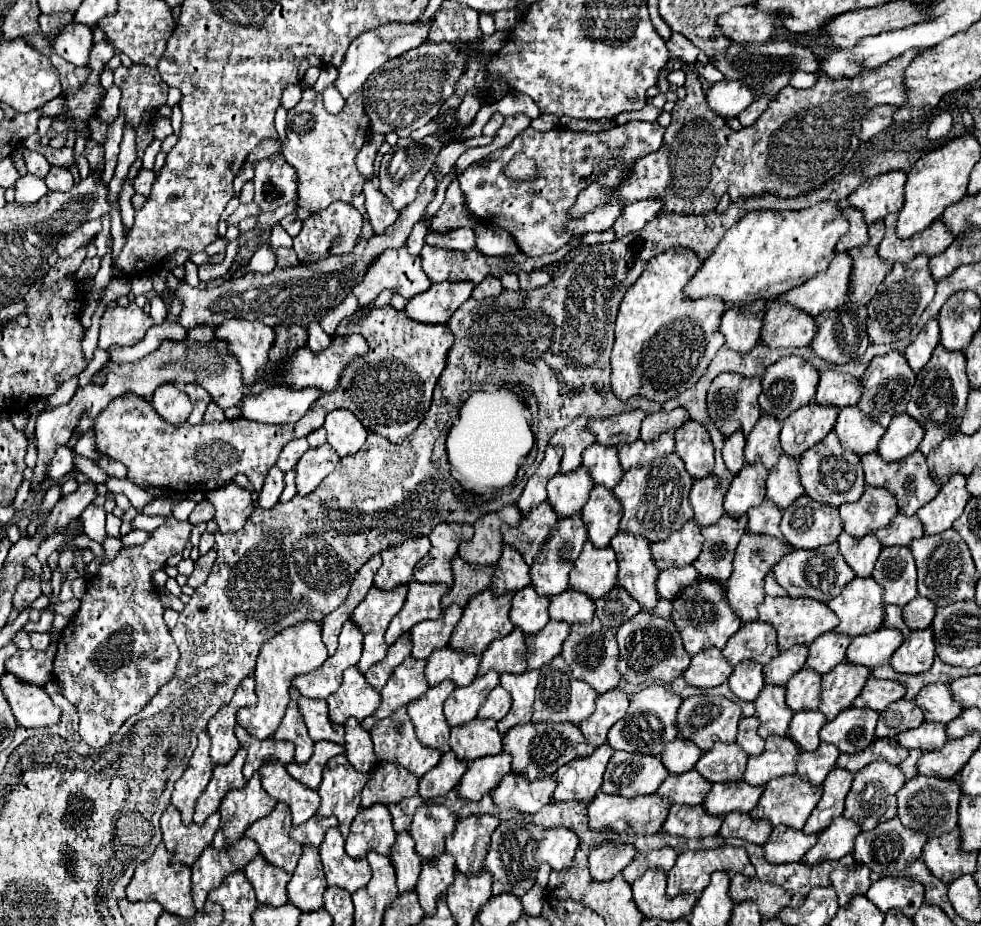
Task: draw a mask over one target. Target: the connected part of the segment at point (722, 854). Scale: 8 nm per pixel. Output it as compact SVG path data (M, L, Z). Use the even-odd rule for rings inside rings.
M719 846L717 850L687 850L683 854L679 854L677 858L677 864L671 868L669 872L669 878L667 878L667 894L669 896L677 896L677 894L685 894L685 892L693 892L693 894L701 894L707 884L709 884L709 876L717 870L725 870L729 874L745 874L749 878L755 876L755 868L753 864L749 862L749 856L747 856L747 850L745 848L735 848L735 846Z

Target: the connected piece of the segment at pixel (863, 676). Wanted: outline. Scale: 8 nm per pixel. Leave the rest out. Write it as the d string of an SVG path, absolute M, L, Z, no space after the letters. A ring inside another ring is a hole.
M847 660L829 670L829 674L823 674L819 710L827 716L827 720L833 720L839 710L845 710L849 704L853 704L869 676L871 670L865 670L863 666L851 666Z

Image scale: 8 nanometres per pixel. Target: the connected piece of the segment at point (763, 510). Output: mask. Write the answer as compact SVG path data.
M763 500L761 506L755 506L753 510L749 510L749 530L757 532L757 534L771 534L775 538L783 538L781 530L779 530L779 522L781 522L781 510L779 506L775 506L769 500Z

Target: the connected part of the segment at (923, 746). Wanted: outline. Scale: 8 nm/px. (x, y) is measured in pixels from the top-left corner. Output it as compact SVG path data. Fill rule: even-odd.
M925 722L919 728L901 732L901 736L897 736L897 742L901 746L905 746L907 750L919 748L919 750L941 750L941 746L947 742L947 734L945 734L945 724L939 722Z

